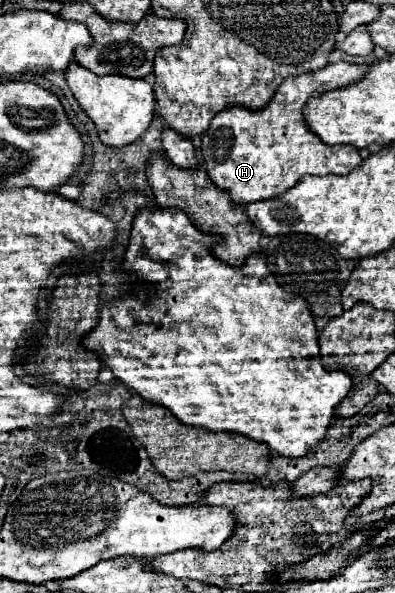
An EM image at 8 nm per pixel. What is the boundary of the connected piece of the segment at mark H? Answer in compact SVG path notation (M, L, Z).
M335 62L317 72L287 78L275 98L259 112L251 112L241 106L227 108L213 118L207 132L201 136L201 156L207 166L207 174L217 188L225 188L233 204L249 204L269 200L291 186L295 186L307 174L349 174L361 166L363 158L357 148L341 144L329 146L307 126L303 108L309 98L323 96L335 88L351 86L365 76L367 68L351 62Z

